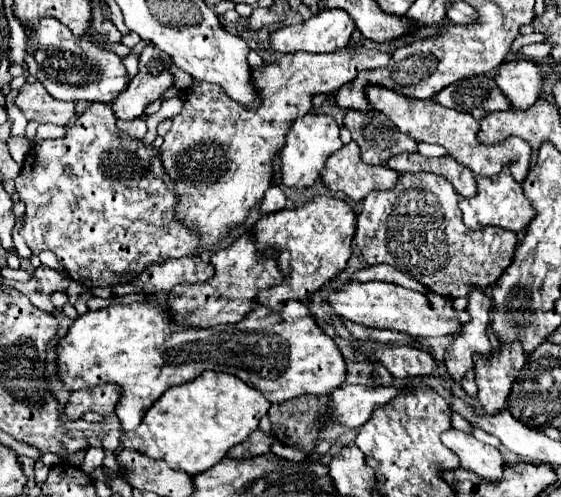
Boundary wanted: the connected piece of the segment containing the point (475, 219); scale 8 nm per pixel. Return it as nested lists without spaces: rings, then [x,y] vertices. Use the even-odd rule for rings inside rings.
[[[508,167],[502,169],[494,177],[476,177],[476,183],[478,183],[476,195],[468,197],[468,199],[460,197],[460,201],[458,201],[462,215],[464,215],[464,223],[470,229],[476,229],[478,225],[496,225],[496,227],[504,227],[504,229],[514,229],[518,233],[528,227],[528,223],[532,221],[532,217],[536,213],[522,191],[522,183],[518,183],[512,177]]]

